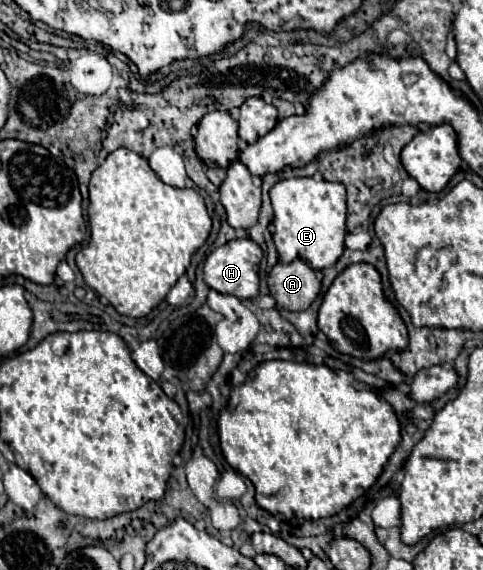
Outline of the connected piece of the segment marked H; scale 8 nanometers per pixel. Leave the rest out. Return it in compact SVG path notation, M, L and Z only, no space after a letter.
M230 240L224 246L210 252L204 262L204 282L220 294L232 294L236 298L248 300L258 296L258 264L262 260L262 248L250 240Z

